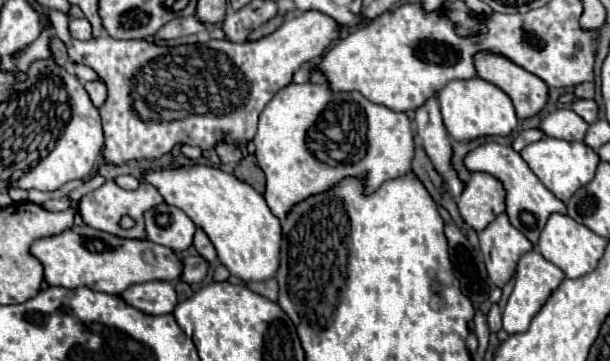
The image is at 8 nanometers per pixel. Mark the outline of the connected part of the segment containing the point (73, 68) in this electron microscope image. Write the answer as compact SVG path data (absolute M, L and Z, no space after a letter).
M67 61L65 69L73 76L77 76L83 84L93 80L101 80L93 69L81 63L70 63Z

